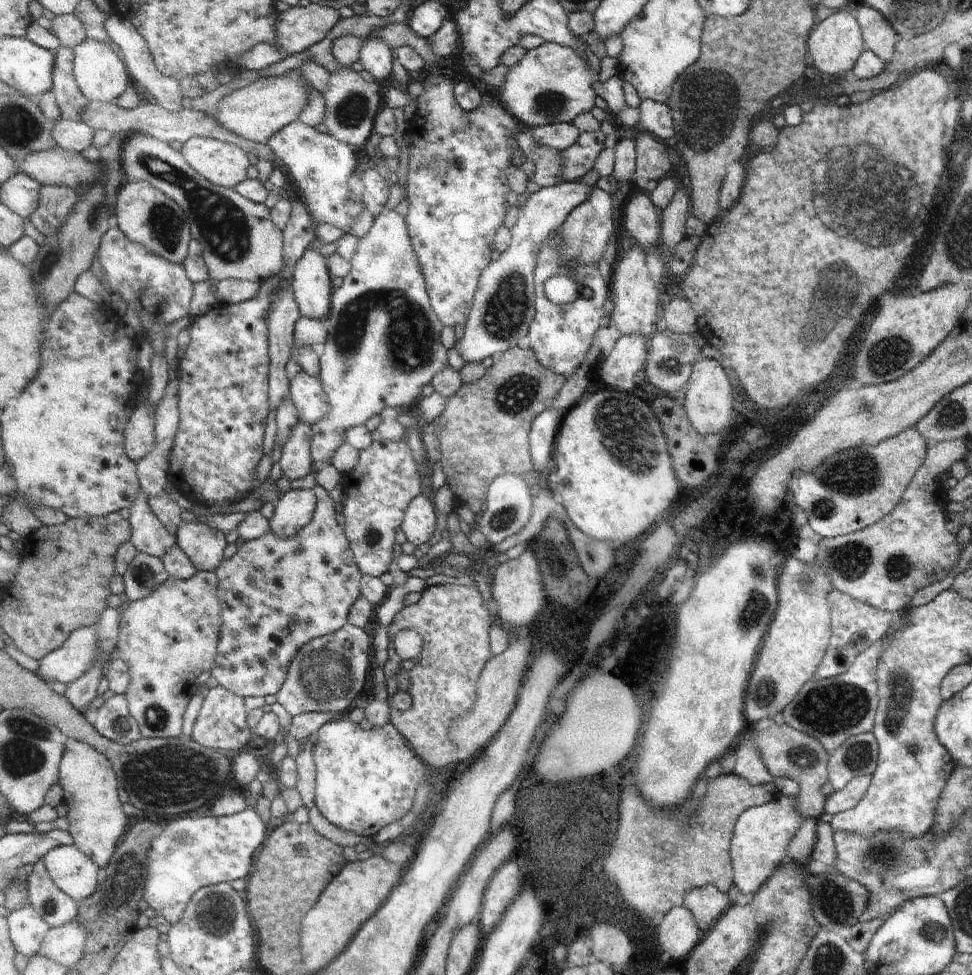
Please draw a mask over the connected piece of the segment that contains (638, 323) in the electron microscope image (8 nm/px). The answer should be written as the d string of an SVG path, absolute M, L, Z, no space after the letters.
M637 246L631 248L623 258L617 262L615 276L613 276L614 311L611 321L622 335L636 335L641 339L651 340L657 332L657 321L661 318L658 285L652 280L650 270L647 270L645 252Z

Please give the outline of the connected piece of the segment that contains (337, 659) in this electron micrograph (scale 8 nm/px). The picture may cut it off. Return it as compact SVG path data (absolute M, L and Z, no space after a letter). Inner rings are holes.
M347 623L339 632L334 632L333 634L330 634L329 636L324 636L318 639L313 639L311 642L308 642L299 652L297 653L297 656L295 657L295 660L291 662L291 666L289 669L289 674L287 675L287 680L285 681L285 684L283 685L283 688L276 694L277 701L286 709L286 711L294 716L299 716L300 714L305 713L321 713L321 712L327 712L327 714L343 714L343 710L351 710L351 706L355 706L355 702L359 702L359 694L363 694L363 690L367 690L367 678L371 678L374 675L374 670L372 669L373 673L371 673L371 661L374 661L373 663L376 664L375 661L375 638L371 638L371 635L367 632L367 630L363 630L362 628L359 628L358 626L355 626L354 624Z

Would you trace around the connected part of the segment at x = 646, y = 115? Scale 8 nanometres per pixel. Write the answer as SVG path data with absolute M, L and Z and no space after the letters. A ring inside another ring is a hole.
M642 98L640 103L640 128L670 144L676 136L672 109L667 103Z

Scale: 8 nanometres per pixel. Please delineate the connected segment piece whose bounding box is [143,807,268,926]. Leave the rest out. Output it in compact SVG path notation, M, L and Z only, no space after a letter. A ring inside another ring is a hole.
M251 807L243 812L231 816L221 816L221 818L195 815L186 815L182 819L173 818L173 822L167 826L167 830L161 836L157 836L155 842L151 842L148 856L149 874L143 892L144 900L155 911L163 915L172 926L179 926L187 905L203 887L233 882L233 880L241 880L241 878L247 880L253 871L254 856L267 840L266 825Z

